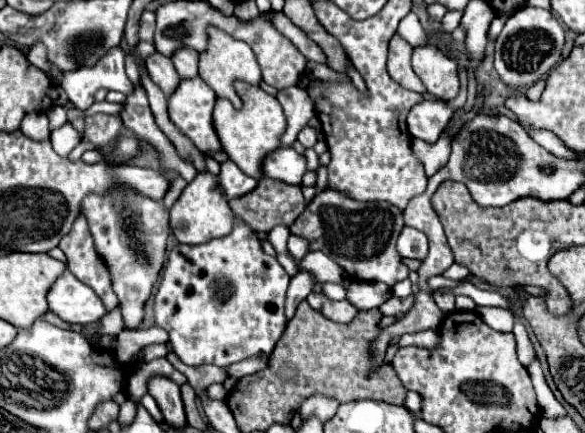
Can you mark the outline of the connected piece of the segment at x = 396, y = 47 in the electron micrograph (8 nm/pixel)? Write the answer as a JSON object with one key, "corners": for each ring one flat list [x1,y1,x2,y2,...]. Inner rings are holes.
{"corners":[[396,32,390,40,390,52,388,52,388,74,406,90,414,90,414,92,424,92,424,86,420,82,420,78,414,74,412,66,410,66,410,54,412,54,412,46,406,44,400,34]]}

